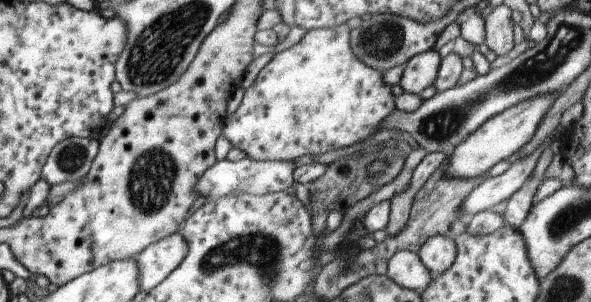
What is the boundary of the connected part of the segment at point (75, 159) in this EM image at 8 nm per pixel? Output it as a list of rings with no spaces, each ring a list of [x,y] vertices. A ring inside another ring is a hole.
[[[72,136],[64,139],[52,149],[42,167],[41,178],[52,186],[86,177],[98,151],[97,138]]]

